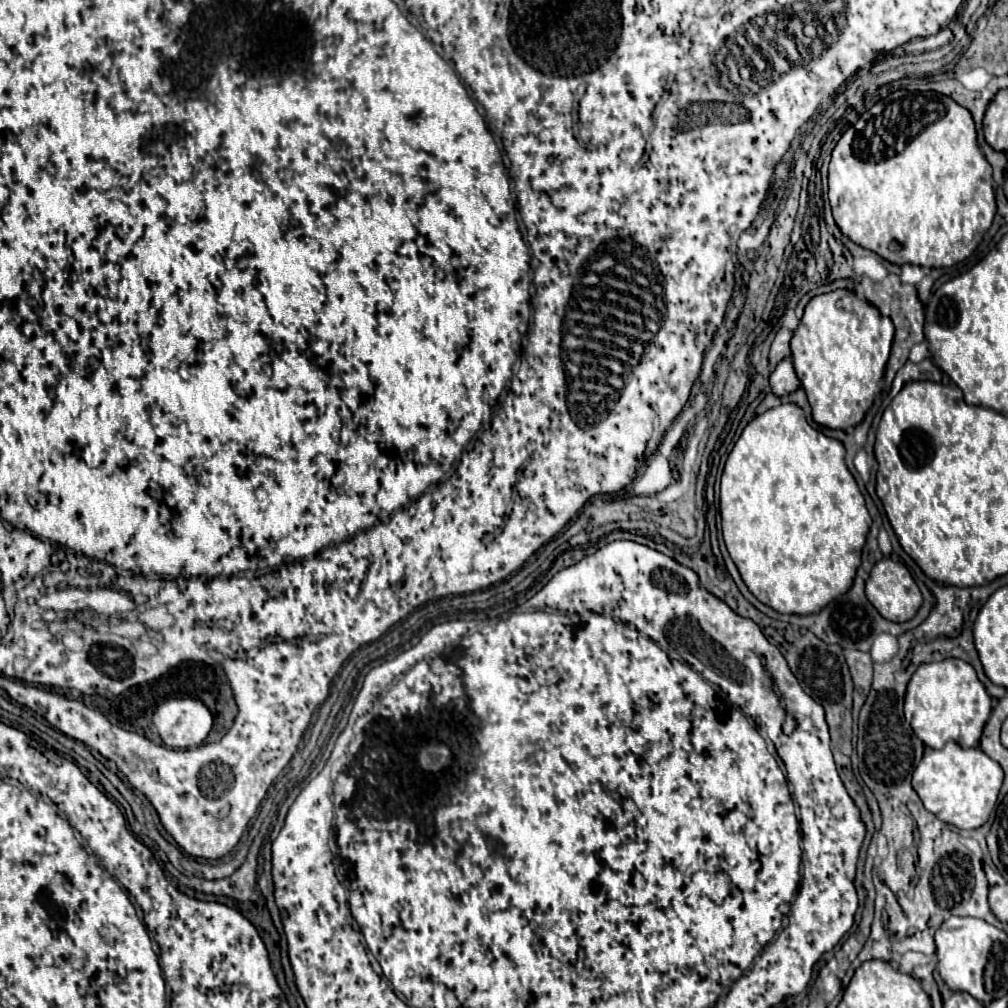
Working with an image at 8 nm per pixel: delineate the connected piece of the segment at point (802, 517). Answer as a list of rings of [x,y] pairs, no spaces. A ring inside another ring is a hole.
[[[782,403],[774,409],[768,409],[766,413],[754,417],[742,431],[740,439],[736,441],[734,449],[728,455],[728,461],[724,465],[724,473],[722,473],[722,483],[720,483],[720,517],[722,517],[722,533],[724,533],[724,541],[728,547],[728,553],[734,561],[734,565],[738,567],[742,581],[746,583],[746,587],[756,595],[758,601],[762,601],[764,605],[772,607],[778,613],[818,613],[818,609],[822,609],[822,605],[828,605],[834,597],[846,593],[846,589],[850,589],[856,569],[860,567],[860,555],[862,555],[862,547],[866,543],[866,533],[870,529],[870,513],[866,509],[864,497],[856,485],[856,479],[852,477],[852,473],[848,471],[846,463],[844,463],[844,445],[838,439],[826,437],[824,433],[812,429],[806,421],[804,411],[794,405],[794,403]]]

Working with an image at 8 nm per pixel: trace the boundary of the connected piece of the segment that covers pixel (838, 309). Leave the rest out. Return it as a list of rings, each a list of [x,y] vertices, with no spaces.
[[[836,289],[832,293],[816,295],[808,301],[804,309],[804,317],[800,319],[800,325],[794,331],[790,345],[792,345],[792,357],[794,357],[792,361],[794,361],[796,375],[808,395],[812,417],[818,425],[830,429],[850,429],[864,419],[866,411],[874,403],[876,391],[880,391],[880,381],[884,377],[892,341],[894,341],[894,325],[890,317],[884,317],[868,301],[858,299],[854,291]]]

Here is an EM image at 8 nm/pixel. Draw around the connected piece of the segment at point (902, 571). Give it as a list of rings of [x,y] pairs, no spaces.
[[[882,559],[866,581],[866,597],[888,621],[910,621],[922,605],[922,595],[902,563]]]

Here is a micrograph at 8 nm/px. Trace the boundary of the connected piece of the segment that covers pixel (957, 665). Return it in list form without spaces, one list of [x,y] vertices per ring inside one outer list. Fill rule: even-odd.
[[[952,657],[922,663],[912,675],[904,697],[906,721],[914,729],[916,737],[932,749],[942,749],[946,741],[956,741],[964,749],[978,747],[990,711],[992,711],[992,697],[980,683],[974,667],[962,659]]]

